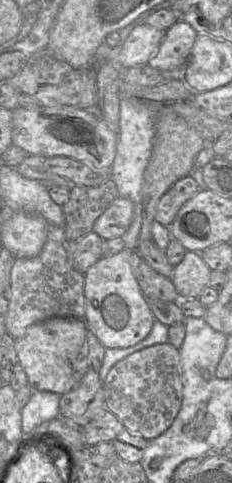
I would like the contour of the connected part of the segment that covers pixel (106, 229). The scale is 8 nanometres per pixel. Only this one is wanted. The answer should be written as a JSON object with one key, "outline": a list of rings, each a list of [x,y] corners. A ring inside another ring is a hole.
{"outline":[[[117,197],[96,220],[93,232],[103,240],[121,237],[129,228],[134,215],[134,205],[131,200]]]}

